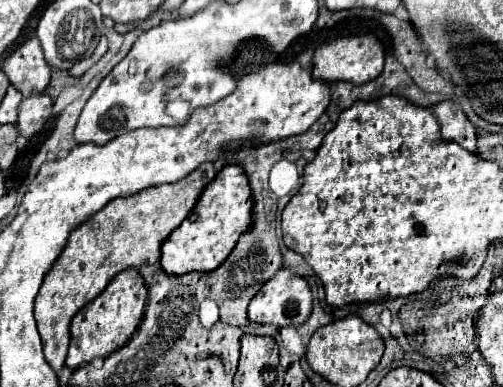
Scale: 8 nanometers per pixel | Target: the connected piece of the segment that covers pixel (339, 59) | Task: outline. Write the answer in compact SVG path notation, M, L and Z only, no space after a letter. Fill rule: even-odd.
M354 35L354 37L342 37L336 41L330 41L326 45L320 45L314 51L314 67L312 77L320 81L350 81L354 85L364 85L372 79L376 79L382 73L384 67L384 47L374 35Z

